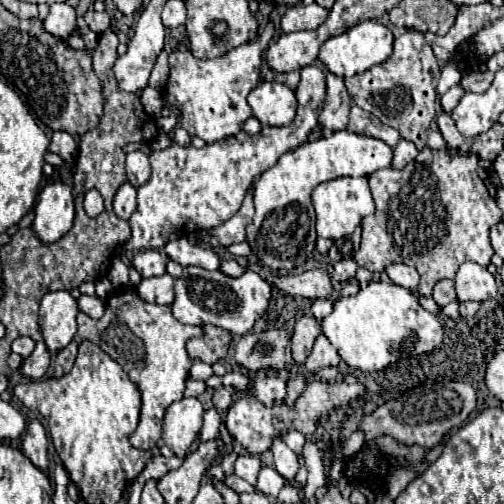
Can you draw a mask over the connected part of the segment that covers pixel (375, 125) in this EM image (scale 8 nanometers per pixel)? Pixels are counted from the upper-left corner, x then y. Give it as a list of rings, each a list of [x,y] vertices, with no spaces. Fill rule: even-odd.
[[[353,105],[351,107],[351,115],[349,115],[349,125],[347,129],[351,133],[359,133],[365,137],[375,137],[385,141],[389,147],[397,145],[397,131],[393,127],[383,125],[375,115],[369,115],[369,111]]]

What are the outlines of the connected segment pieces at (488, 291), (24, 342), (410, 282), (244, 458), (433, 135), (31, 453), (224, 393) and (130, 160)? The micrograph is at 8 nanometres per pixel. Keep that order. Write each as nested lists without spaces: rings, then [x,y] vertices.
[[[463,263],[455,277],[457,301],[485,301],[497,295],[495,277],[477,263]]]
[[[23,335],[23,337],[17,337],[17,339],[13,341],[13,351],[19,353],[23,359],[29,357],[33,349],[35,349],[35,341],[33,341],[31,337],[25,337],[25,335]]]
[[[393,263],[385,269],[385,273],[389,275],[389,279],[395,285],[401,285],[411,291],[417,291],[417,287],[419,287],[419,273],[413,267],[407,267],[403,263]]]
[[[239,455],[235,461],[235,475],[249,481],[251,485],[257,483],[259,469],[261,469],[261,459],[257,455]]]
[[[431,129],[431,131],[429,131],[427,147],[433,149],[433,151],[449,151],[449,147],[445,145],[445,139],[443,139],[443,135],[439,133],[439,129]]]
[[[37,419],[27,425],[21,449],[37,469],[47,471],[47,433]]]
[[[223,387],[215,389],[215,393],[213,393],[213,405],[215,405],[215,409],[219,413],[225,413],[231,407],[231,403],[233,403],[233,395],[227,389],[223,389]]]
[[[143,151],[127,153],[127,181],[133,187],[141,187],[141,183],[147,183],[151,175],[149,157]]]

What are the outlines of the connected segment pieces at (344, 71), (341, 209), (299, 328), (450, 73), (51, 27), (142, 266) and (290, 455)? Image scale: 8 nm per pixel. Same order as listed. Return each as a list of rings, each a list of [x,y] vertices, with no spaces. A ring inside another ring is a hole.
[[[371,19],[371,21],[361,21],[357,25],[353,25],[351,29],[347,29],[345,33],[337,35],[337,37],[329,37],[319,51],[319,61],[333,73],[339,77],[353,77],[357,73],[363,73],[367,69],[371,69],[377,63],[383,63],[393,49],[393,33],[381,25],[379,21]]]
[[[339,177],[317,185],[313,191],[313,205],[317,213],[317,235],[325,239],[341,239],[345,235],[351,235],[355,227],[361,225],[361,219],[373,215],[375,211],[367,177]]]
[[[301,317],[295,325],[293,331],[293,339],[291,339],[291,351],[293,351],[293,361],[297,365],[303,365],[305,359],[309,357],[313,343],[317,339],[317,335],[321,333],[319,321],[315,317]]]
[[[452,62],[443,69],[443,73],[441,73],[441,81],[439,81],[439,85],[437,85],[437,93],[439,95],[443,95],[443,93],[447,93],[453,85],[457,85],[461,81],[461,73],[457,71],[457,67],[453,65]]]
[[[53,3],[49,7],[49,15],[47,19],[43,21],[45,25],[45,31],[51,33],[51,35],[57,35],[59,39],[67,39],[73,29],[75,29],[75,9],[67,3]]]
[[[151,249],[151,251],[139,251],[133,259],[133,267],[137,269],[137,273],[141,277],[155,277],[155,275],[163,275],[165,273],[165,257]]]
[[[273,439],[271,451],[273,451],[273,457],[275,457],[275,469],[283,477],[291,479],[297,473],[297,455],[281,439]]]

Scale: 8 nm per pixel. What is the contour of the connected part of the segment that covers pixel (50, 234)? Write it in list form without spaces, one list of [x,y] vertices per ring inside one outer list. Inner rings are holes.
[[[45,185],[35,205],[35,219],[31,223],[31,229],[37,239],[41,239],[41,243],[55,243],[73,227],[73,217],[75,205],[71,185]]]

